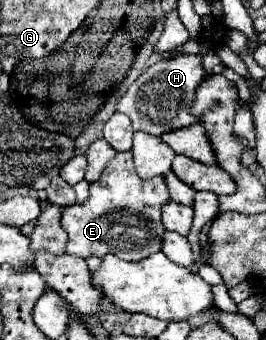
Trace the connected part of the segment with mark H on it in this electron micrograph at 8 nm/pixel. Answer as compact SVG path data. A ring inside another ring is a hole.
M200 44L198 54L172 54L168 52L158 62L154 62L138 80L128 88L126 96L118 102L118 112L130 116L134 130L142 130L150 136L164 136L172 130L180 130L200 122L190 110L194 106L198 86L210 76L202 64L202 58L212 50L210 44Z

